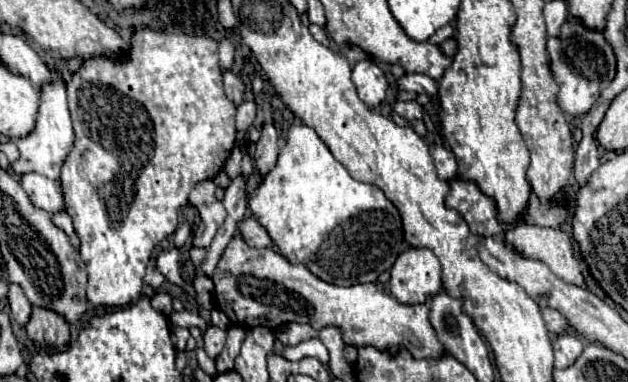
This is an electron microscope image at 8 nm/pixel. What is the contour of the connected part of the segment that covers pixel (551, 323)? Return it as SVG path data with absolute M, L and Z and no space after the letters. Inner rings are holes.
M543 309L543 319L545 319L547 329L551 333L557 333L557 335L561 335L567 329L567 325L569 325L567 319L559 311L555 311L555 309Z

